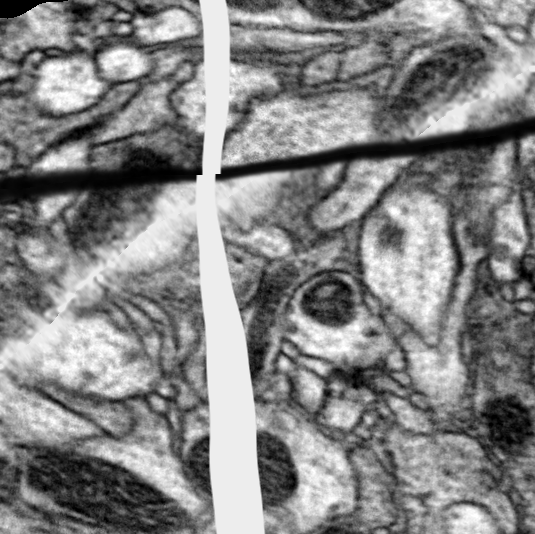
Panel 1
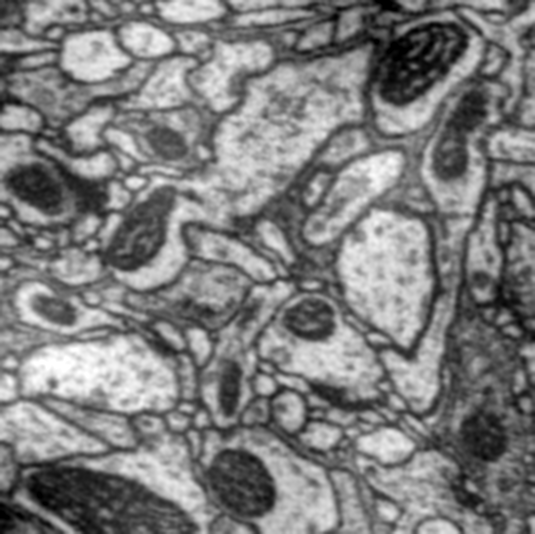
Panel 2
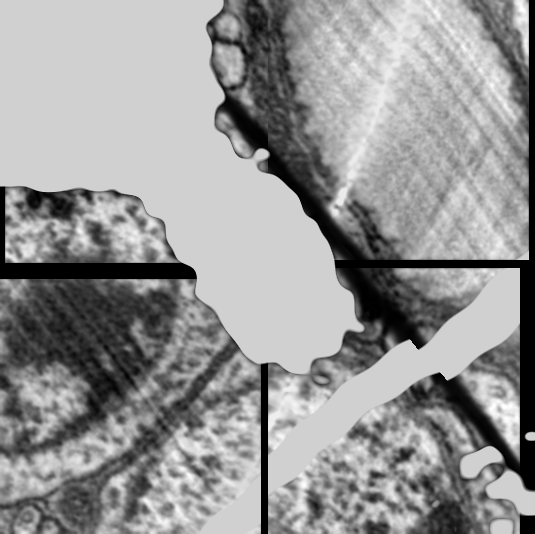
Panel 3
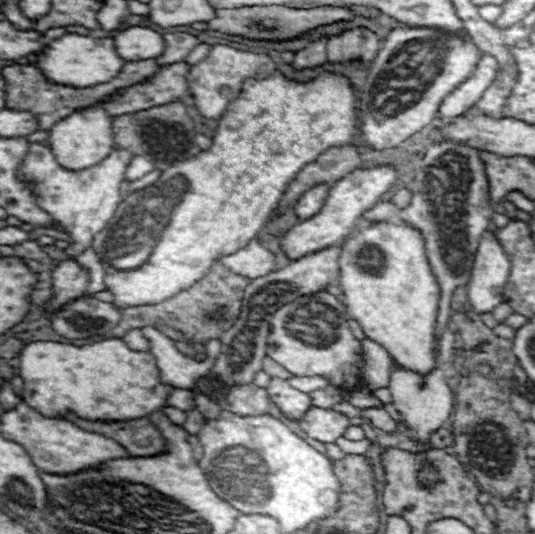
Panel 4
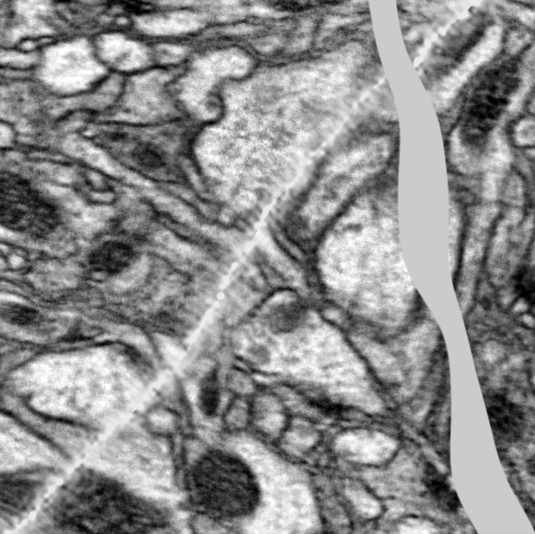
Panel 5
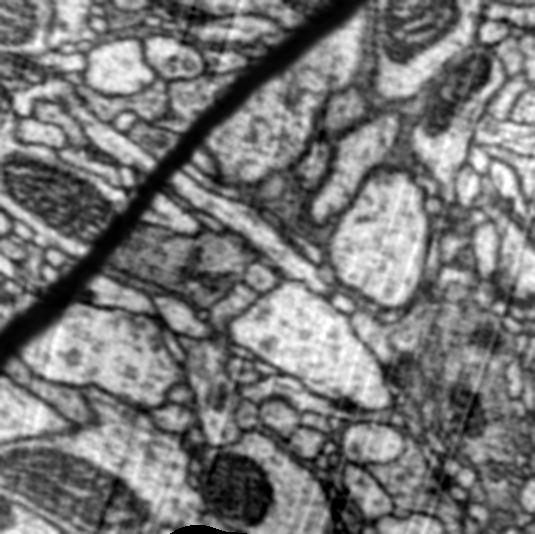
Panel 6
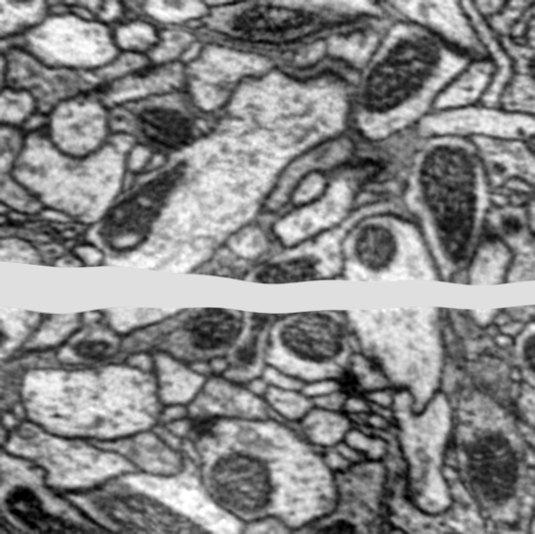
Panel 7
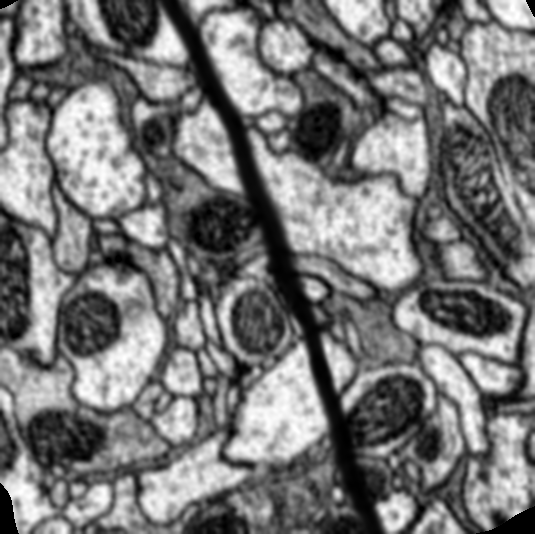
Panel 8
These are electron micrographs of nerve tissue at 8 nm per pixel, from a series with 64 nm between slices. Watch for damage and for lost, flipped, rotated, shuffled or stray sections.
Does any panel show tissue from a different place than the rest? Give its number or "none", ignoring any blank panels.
3

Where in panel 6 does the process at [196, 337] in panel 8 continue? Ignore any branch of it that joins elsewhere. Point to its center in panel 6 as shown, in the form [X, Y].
[276, 416]

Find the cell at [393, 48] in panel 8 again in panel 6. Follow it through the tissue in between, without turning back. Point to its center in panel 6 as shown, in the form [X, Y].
[172, 60]

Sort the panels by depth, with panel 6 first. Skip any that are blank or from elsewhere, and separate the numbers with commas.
6, 5, 2, 1, 4, 7, 8

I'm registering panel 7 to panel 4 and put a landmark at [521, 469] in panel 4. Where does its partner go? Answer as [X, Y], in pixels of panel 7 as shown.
[521, 486]

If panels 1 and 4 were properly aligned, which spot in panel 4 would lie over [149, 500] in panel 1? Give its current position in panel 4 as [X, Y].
[169, 513]

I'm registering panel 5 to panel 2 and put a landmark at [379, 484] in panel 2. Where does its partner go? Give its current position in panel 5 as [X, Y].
[362, 481]

